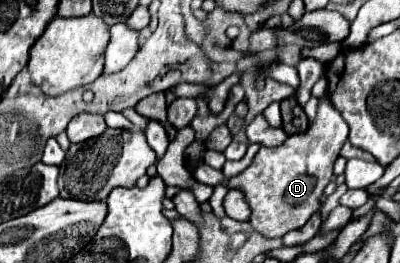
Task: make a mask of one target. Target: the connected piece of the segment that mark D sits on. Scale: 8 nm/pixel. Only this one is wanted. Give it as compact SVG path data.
M320 97L318 113L304 133L290 135L278 147L260 147L252 165L228 181L228 187L240 187L250 205L250 225L268 239L282 237L292 229L300 229L318 209L324 187L332 181L332 167L348 137L348 125L340 111Z

